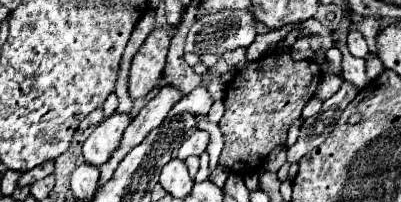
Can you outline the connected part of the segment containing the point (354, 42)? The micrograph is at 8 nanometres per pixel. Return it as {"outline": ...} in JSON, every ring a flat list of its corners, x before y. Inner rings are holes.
{"outline":[[352,29,352,31,348,33,348,51,350,51,354,57,362,57,362,59,366,59,366,55,368,55,366,39,364,39,362,33,356,31,356,29]]}

